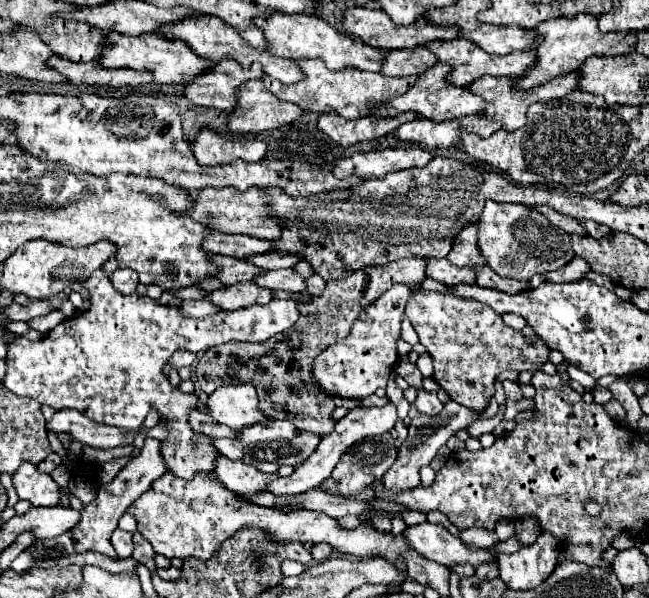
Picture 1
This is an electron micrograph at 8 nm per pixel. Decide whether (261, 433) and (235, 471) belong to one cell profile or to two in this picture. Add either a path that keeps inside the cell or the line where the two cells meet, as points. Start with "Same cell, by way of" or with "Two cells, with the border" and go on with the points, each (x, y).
Two cells, with the border (217, 453), (223, 454), (232, 460), (254, 466), (257, 471), (266, 474), (278, 473)

